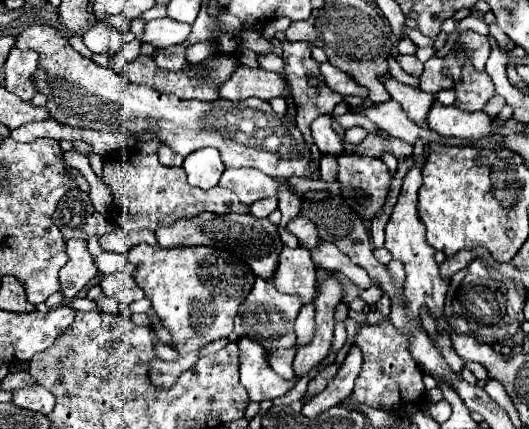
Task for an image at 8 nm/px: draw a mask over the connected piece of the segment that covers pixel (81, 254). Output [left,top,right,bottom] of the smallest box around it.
[60,240,98,300]

